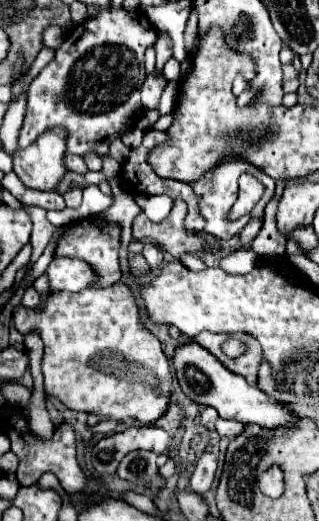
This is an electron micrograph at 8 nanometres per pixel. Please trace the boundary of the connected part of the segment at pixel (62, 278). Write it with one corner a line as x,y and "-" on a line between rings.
54,258
46,270
50,292
70,290
80,292
96,280
92,268
86,262
72,260
72,258

